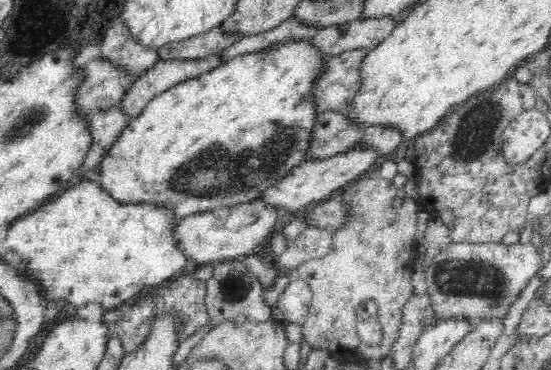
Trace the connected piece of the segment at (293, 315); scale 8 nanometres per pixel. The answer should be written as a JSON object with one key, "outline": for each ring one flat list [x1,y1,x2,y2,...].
{"outline":[[303,279,291,280,279,294,277,306,284,313,286,320,303,325,308,317,311,300,312,290,309,283]]}

